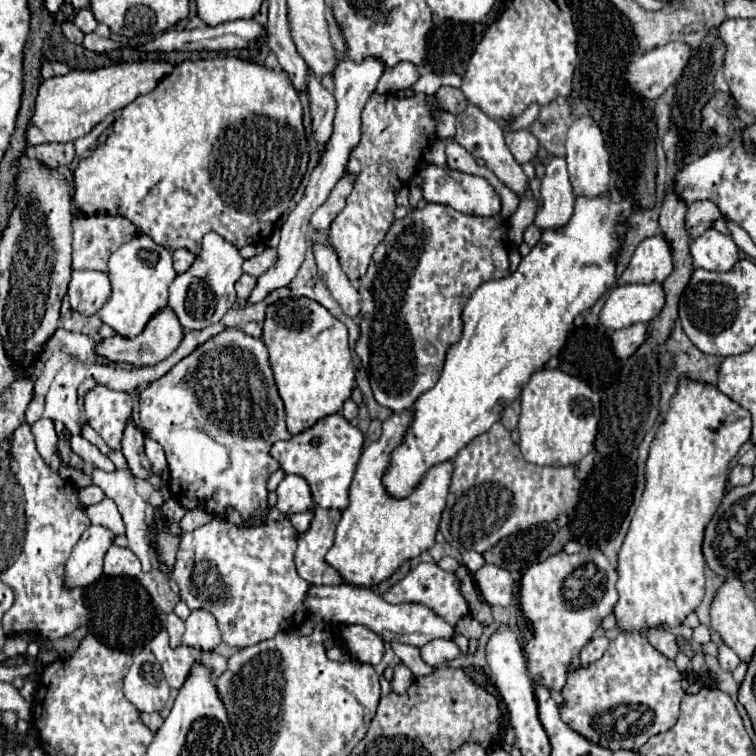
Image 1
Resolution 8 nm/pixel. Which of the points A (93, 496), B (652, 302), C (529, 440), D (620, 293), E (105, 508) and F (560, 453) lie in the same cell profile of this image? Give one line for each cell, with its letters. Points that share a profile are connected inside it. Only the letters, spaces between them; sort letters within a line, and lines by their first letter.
A
B D
C F
E

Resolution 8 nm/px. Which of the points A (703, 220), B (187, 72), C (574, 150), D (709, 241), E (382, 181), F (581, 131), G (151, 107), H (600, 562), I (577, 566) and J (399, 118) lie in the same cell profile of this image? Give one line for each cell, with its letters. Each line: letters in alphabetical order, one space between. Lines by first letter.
A
B G
C F
D
E J
H I

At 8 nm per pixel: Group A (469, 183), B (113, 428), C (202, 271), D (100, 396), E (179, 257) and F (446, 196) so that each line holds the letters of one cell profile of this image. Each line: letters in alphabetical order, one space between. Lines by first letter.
A F
B D
C
E

